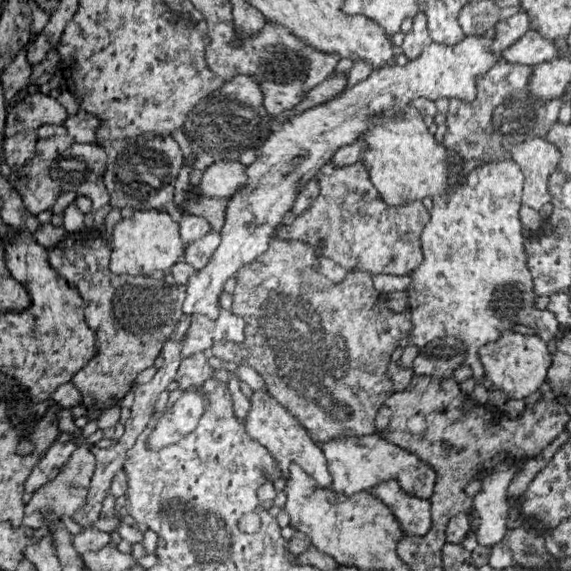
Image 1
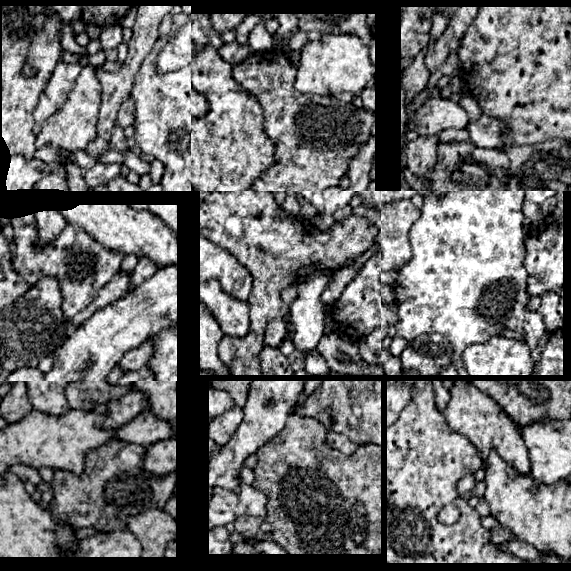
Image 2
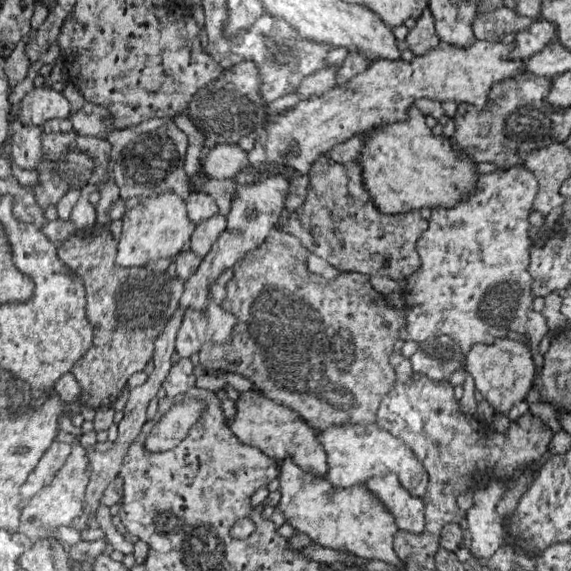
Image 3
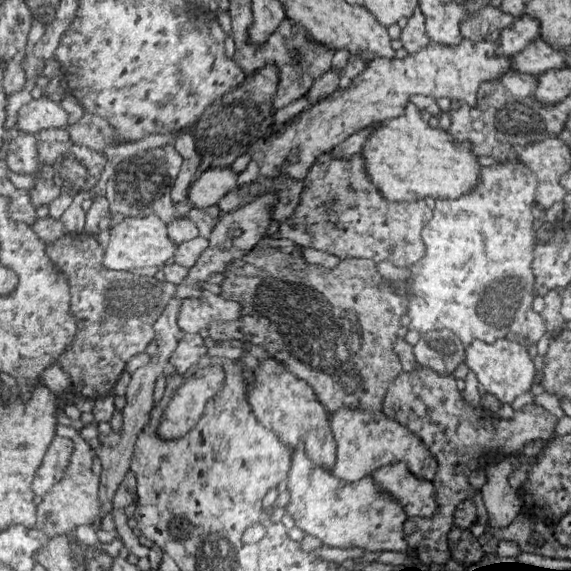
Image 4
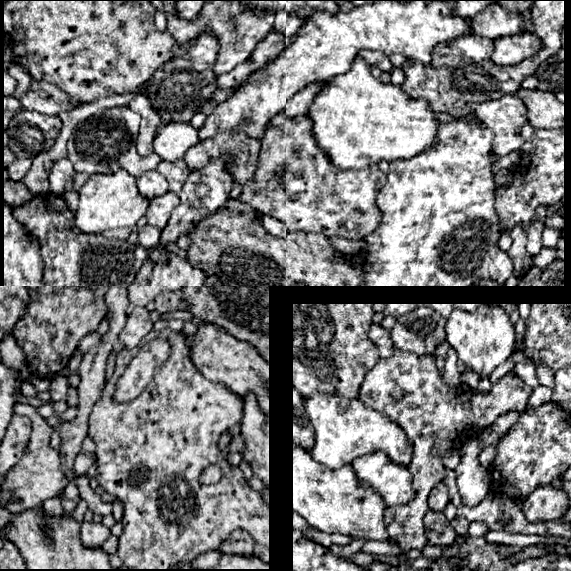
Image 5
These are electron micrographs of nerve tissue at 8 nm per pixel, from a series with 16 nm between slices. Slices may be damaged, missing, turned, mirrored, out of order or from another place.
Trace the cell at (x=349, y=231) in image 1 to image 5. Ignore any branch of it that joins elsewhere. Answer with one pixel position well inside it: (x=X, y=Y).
(x=289, y=184)

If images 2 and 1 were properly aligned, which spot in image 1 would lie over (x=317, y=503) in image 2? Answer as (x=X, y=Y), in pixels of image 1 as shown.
(x=297, y=333)

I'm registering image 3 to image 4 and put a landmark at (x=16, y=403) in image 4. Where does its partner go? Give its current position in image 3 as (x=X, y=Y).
(x=26, y=408)

